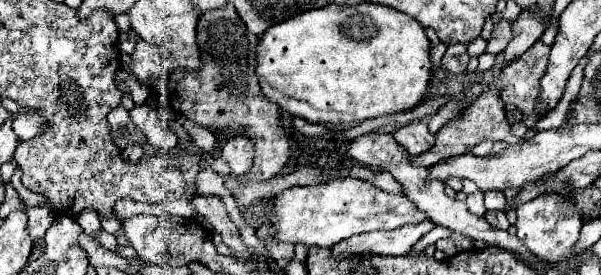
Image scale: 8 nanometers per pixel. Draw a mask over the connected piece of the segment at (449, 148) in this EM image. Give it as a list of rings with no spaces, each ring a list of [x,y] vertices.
[[[488,88],[482,96],[478,96],[472,106],[468,106],[468,110],[462,114],[462,118],[446,124],[438,134],[436,134],[436,144],[422,156],[418,158],[410,158],[410,162],[414,166],[424,166],[424,168],[432,168],[434,164],[438,164],[440,160],[446,160],[450,156],[460,156],[460,154],[468,154],[472,152],[472,148],[476,144],[480,144],[482,140],[502,140],[506,144],[518,144],[520,140],[516,136],[510,134],[510,124],[504,116],[504,104],[502,100],[496,100],[496,92],[494,88]]]

